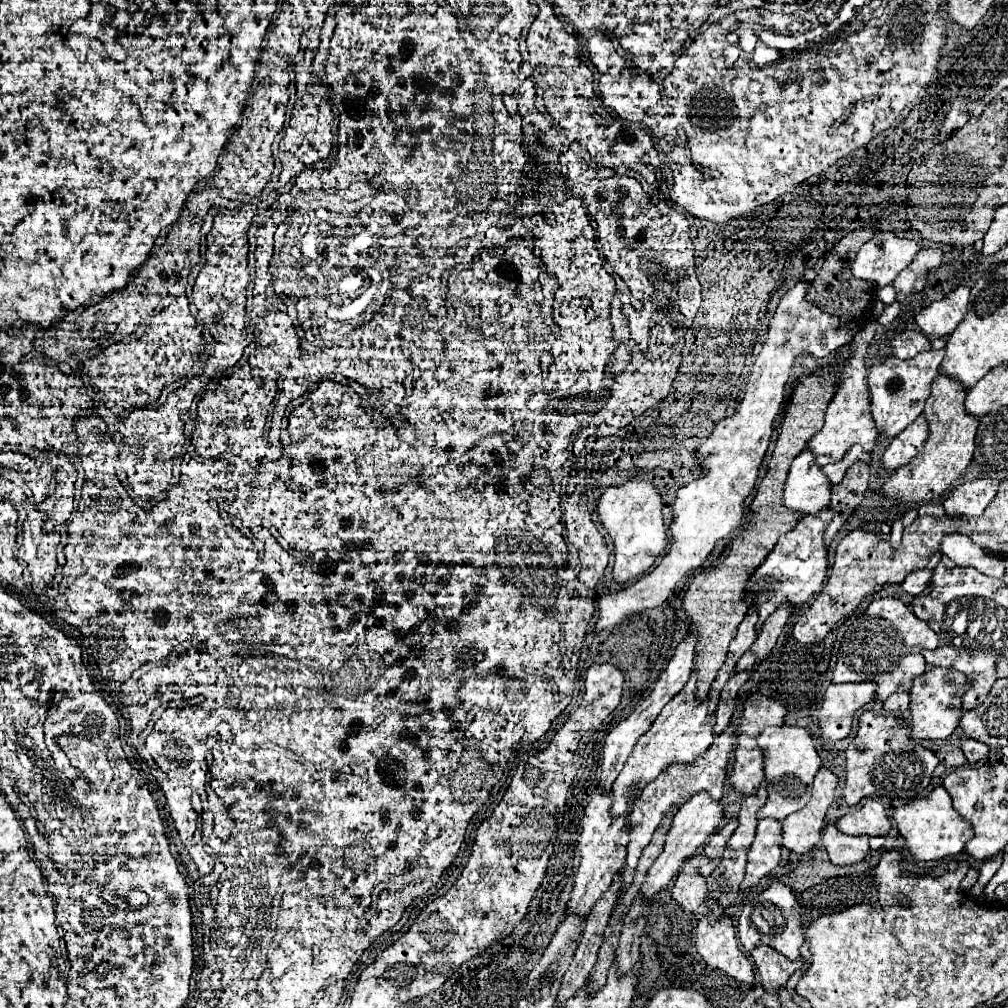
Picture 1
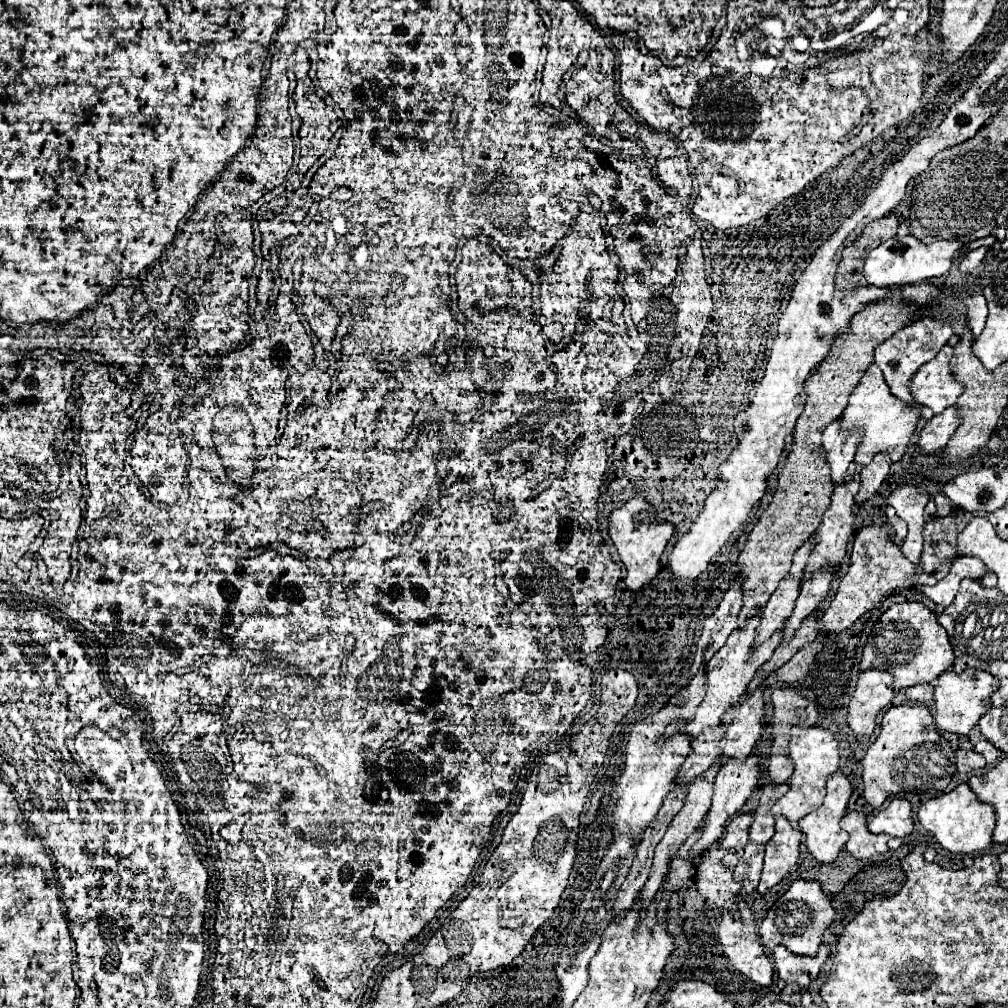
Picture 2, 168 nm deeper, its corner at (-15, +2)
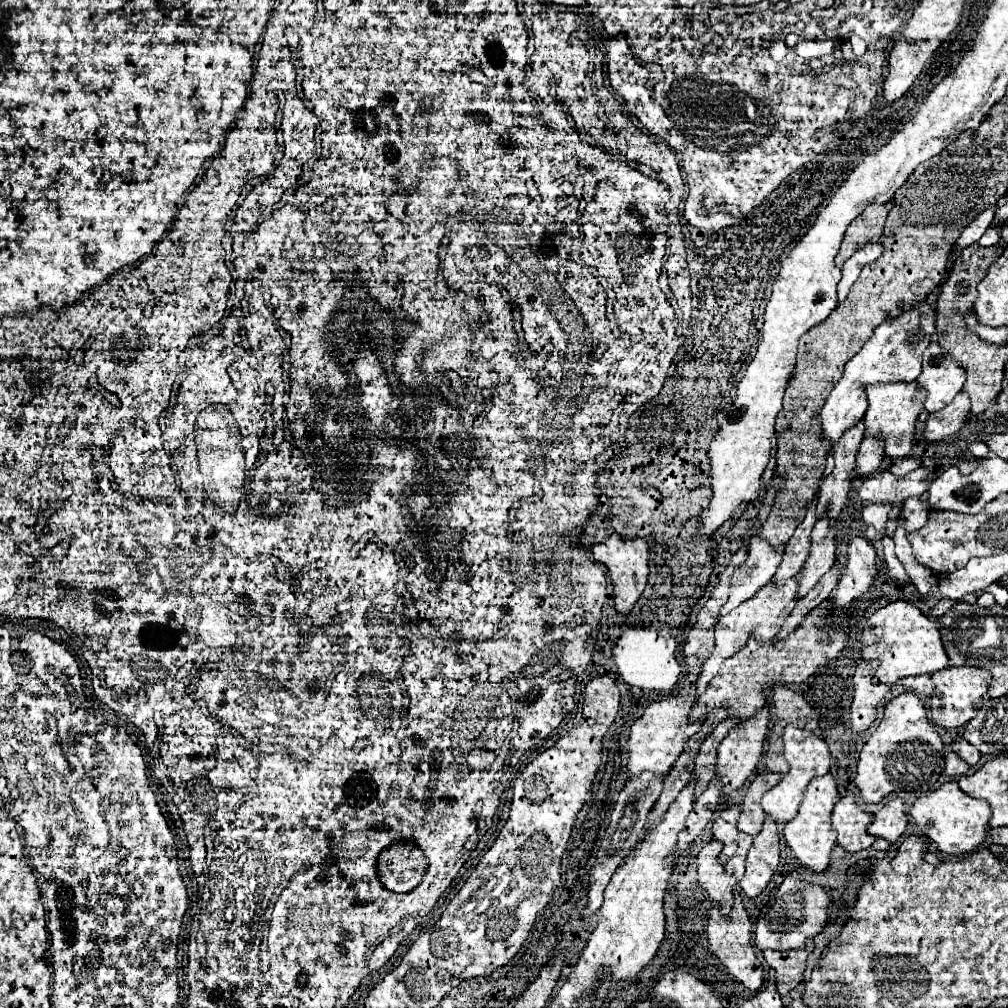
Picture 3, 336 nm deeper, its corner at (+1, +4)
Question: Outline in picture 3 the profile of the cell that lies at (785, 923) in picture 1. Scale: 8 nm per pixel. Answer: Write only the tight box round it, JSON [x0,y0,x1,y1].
[754,876,830,950]

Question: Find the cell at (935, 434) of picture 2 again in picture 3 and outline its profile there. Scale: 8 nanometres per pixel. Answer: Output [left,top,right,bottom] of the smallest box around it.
[924,392,970,442]

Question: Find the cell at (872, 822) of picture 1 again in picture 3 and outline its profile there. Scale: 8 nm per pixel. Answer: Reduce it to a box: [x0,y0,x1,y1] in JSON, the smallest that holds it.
[868,798,908,842]

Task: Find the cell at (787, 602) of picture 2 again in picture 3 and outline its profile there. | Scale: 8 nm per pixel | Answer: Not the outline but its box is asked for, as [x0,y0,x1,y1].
[774,498,818,582]

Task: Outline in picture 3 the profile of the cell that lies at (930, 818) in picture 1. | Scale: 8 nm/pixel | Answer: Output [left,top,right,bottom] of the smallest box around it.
[910,782,992,856]

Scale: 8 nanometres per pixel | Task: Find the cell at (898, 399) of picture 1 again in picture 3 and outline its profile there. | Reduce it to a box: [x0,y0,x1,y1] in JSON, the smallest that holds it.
[918,342,966,414]

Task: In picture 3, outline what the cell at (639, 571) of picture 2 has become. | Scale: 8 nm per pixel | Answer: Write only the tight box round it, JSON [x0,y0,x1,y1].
[592,534,648,614]

